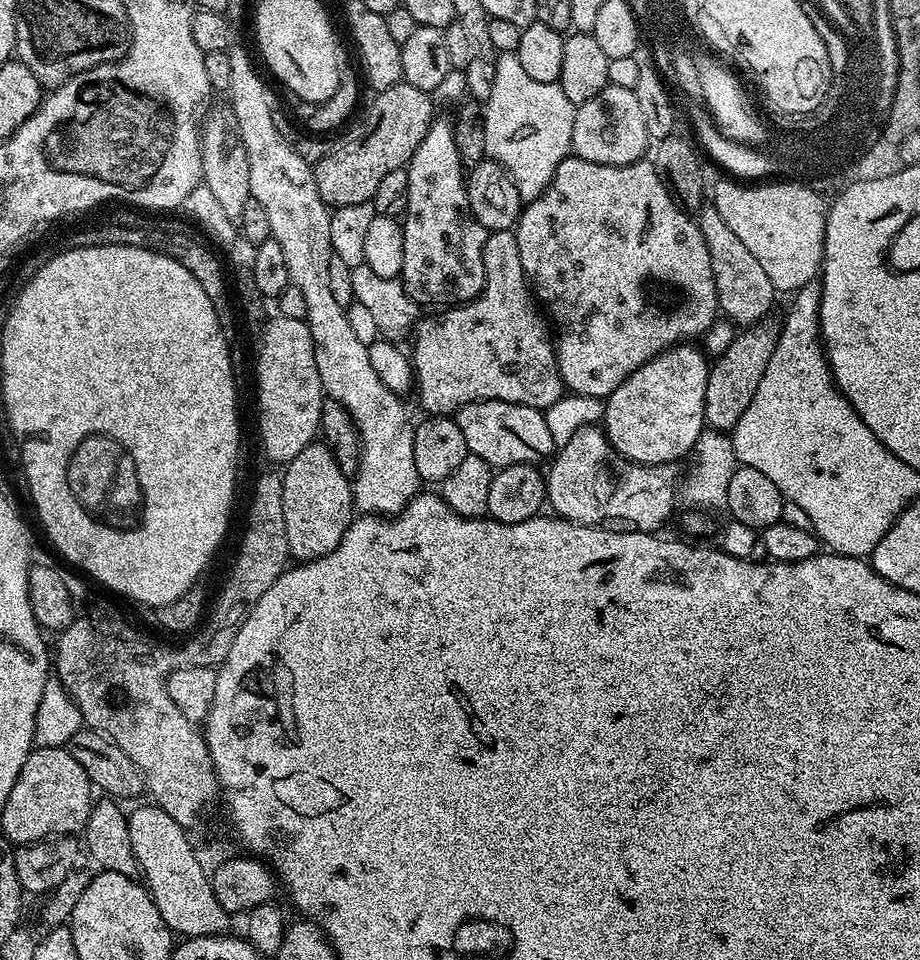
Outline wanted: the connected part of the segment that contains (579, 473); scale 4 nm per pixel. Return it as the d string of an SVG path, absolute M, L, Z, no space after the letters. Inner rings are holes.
M591 426L580 428L577 433L570 438L570 442L562 445L555 453L554 459L551 461L552 469L547 469L546 472L546 500L550 505L552 504L551 511L555 515L559 516L561 520L569 520L575 524L591 524L593 526L604 526L609 522L616 522L612 520L621 520L621 525L631 526L638 532L650 532L653 534L661 531L660 524L664 524L672 516L672 511L676 508L676 502L678 504L678 474L676 476L676 470L678 470L676 464L636 464L632 460L628 460L622 454L618 454L614 450L614 446L608 441L608 436L604 433L603 427Z

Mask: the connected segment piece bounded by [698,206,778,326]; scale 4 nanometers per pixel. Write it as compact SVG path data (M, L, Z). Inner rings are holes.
M715 206L701 207L698 223L702 230L702 238L706 238L706 250L710 250L710 266L720 303L719 311L737 326L759 324L771 313L768 311L771 310L772 303L778 299L776 288L766 275L766 270L762 270L758 258L750 254L750 249L734 235L734 230L730 230L730 226L722 222L722 214L718 214Z

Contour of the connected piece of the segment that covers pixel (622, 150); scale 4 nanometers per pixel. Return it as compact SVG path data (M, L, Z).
M609 84L594 94L590 102L577 107L572 152L578 158L598 162L602 166L626 166L645 159L648 146L650 148L645 119L642 118L641 104L635 98L633 89Z

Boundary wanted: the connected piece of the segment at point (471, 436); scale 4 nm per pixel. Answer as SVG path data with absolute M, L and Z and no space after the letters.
M479 400L459 408L454 419L458 430L462 430L462 438L466 438L469 453L482 458L482 462L486 462L494 470L515 464L539 465L539 460L547 461L558 448L550 436L544 412L525 404Z

